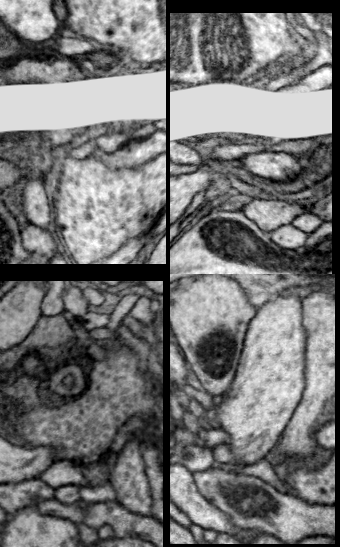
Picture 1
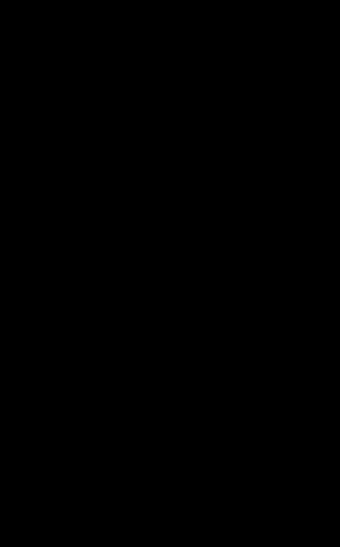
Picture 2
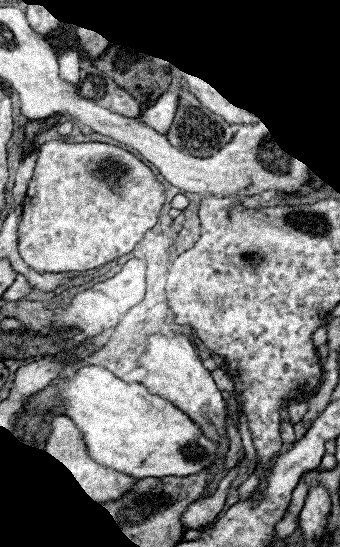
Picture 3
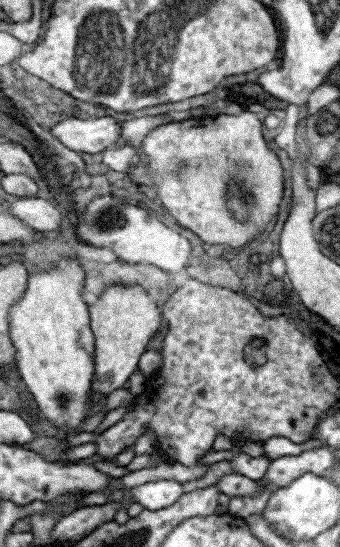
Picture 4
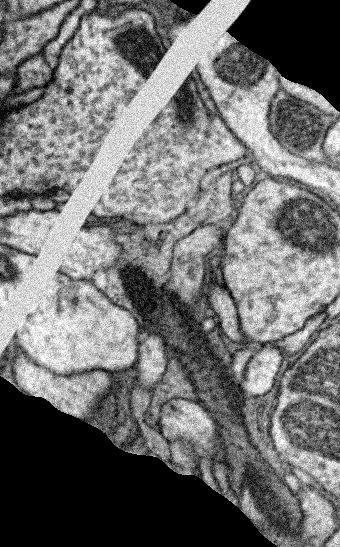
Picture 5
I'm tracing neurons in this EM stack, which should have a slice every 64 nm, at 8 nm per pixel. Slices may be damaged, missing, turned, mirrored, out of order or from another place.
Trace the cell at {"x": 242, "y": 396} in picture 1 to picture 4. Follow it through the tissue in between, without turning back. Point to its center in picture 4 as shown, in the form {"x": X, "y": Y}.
{"x": 54, "y": 350}

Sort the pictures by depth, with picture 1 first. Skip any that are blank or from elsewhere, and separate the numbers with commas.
1, 4, 3, 5

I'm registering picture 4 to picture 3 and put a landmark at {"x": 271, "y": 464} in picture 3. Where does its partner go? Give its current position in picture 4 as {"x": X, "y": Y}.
{"x": 87, "y": 466}

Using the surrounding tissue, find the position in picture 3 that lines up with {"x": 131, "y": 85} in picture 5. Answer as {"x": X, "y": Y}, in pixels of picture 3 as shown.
{"x": 284, "y": 249}

